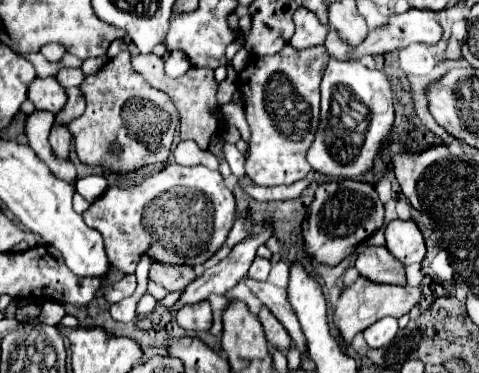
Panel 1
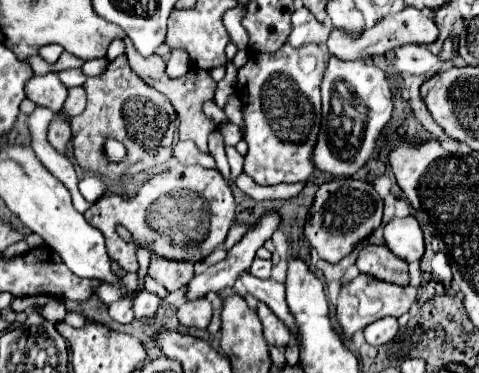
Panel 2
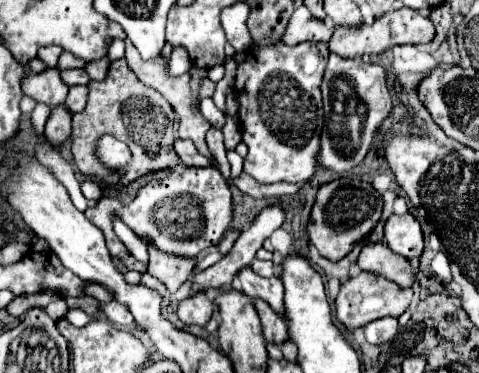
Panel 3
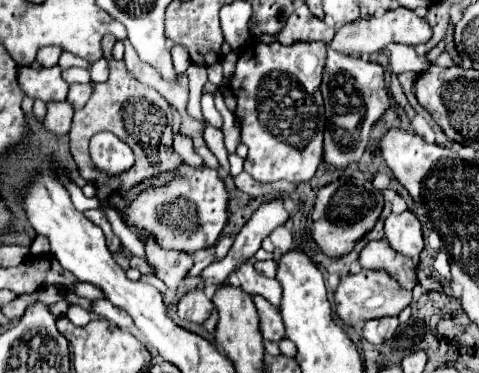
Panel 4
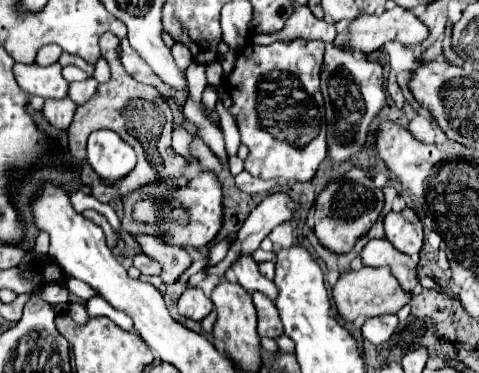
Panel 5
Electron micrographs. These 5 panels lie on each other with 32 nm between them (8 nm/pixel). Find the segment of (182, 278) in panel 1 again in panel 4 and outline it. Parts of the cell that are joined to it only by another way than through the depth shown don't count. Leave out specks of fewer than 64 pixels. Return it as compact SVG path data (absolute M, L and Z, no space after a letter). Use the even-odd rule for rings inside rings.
M142 238L146 244L146 254L148 254L148 264L154 268L154 276L158 276L170 290L176 290L184 278L188 276L188 270L192 268L192 256L184 252L172 252L164 250L156 244L156 240Z

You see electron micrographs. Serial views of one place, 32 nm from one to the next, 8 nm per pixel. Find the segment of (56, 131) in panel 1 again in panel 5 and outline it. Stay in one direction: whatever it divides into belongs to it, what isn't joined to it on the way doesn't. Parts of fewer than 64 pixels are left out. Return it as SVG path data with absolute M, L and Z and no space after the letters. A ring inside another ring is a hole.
M70 98L46 100L44 104L44 118L56 130L68 130L74 112L76 112L76 104Z

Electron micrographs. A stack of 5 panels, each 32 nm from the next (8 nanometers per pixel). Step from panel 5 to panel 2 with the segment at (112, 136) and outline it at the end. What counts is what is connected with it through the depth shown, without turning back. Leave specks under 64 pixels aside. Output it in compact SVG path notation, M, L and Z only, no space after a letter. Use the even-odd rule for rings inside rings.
M106 140L106 156L108 156L110 160L114 160L114 162L124 160L124 156L126 156L124 144L120 144L120 142L116 142L116 140Z

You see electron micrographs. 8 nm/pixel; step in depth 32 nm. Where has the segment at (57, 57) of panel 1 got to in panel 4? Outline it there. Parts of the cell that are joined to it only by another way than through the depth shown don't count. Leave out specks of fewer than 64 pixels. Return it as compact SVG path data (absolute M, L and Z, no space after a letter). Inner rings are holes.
M44 46L44 48L38 50L36 60L38 60L42 66L54 66L54 64L58 64L60 54L62 54L62 48L60 48L60 46Z

